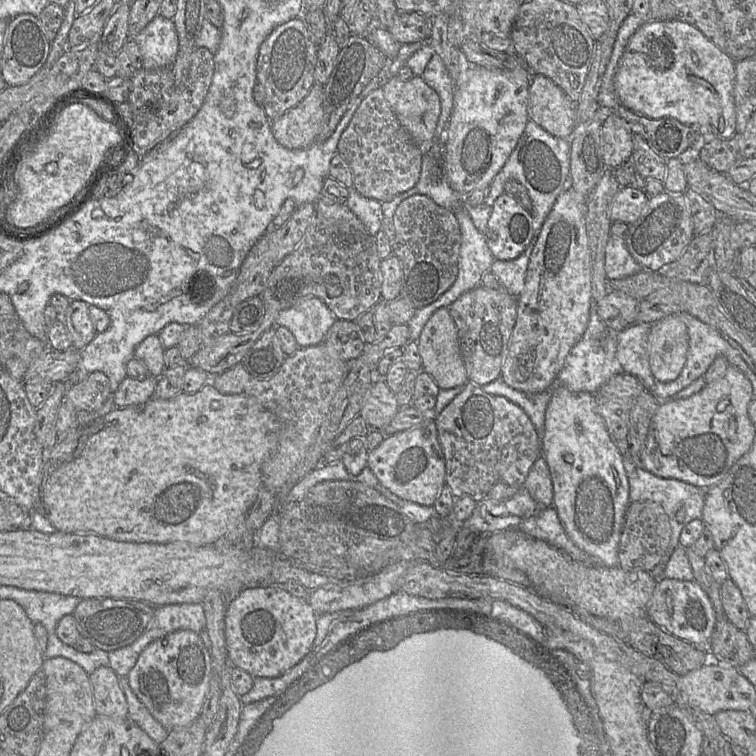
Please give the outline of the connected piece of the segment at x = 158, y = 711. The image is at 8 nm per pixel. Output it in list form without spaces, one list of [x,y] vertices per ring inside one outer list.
[[[178,630],[151,642],[127,675],[138,699],[165,728],[175,729],[193,723],[201,713],[212,676],[212,657],[198,633]]]

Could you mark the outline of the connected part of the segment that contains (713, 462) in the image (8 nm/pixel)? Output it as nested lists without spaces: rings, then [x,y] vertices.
[[[729,366],[722,378],[706,384],[698,393],[688,398],[660,401],[640,455],[641,466],[661,478],[677,479],[701,489],[716,485],[753,445],[755,428],[748,415],[748,407],[753,399],[751,381],[740,369]]]

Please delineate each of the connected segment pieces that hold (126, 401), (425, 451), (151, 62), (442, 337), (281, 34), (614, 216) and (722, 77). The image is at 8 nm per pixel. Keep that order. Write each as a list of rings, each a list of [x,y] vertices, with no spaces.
[[[147,375],[143,379],[126,377],[113,394],[116,408],[137,405],[154,397],[158,378]]]
[[[426,419],[411,429],[386,436],[376,448],[369,451],[367,465],[379,482],[399,498],[424,506],[433,506],[445,485],[445,458],[438,440],[435,420]]]
[[[157,15],[134,38],[142,54],[142,67],[170,67],[178,52],[178,37],[173,19]]]
[[[441,307],[431,315],[421,331],[417,344],[422,358],[422,370],[434,379],[440,389],[451,389],[466,384],[468,378],[460,353],[458,332],[448,307]]]
[[[301,17],[275,27],[259,48],[257,57],[257,82],[265,90],[263,109],[271,121],[279,119],[299,104],[313,85],[318,46],[311,40]]]
[[[620,187],[611,202],[610,220],[633,224],[641,216],[649,198],[643,189]]]
[[[651,20],[630,37],[618,64],[614,88],[621,104],[637,114],[652,119],[674,118],[688,126],[710,124],[718,130],[719,139],[729,140],[736,134],[734,81],[735,61],[697,28],[676,20]]]

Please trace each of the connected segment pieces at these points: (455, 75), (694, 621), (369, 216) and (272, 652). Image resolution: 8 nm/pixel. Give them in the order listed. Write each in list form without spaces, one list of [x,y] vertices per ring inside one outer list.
[[[465,62],[446,66],[454,81],[453,109],[445,132],[442,175],[460,194],[490,186],[522,135],[528,117],[532,74],[524,68],[504,70]]]
[[[666,577],[658,578],[647,608],[647,617],[677,638],[695,646],[706,647],[717,620],[711,599],[696,581],[680,581]]]
[[[352,187],[349,189],[345,204],[363,223],[367,232],[375,236],[380,230],[384,218],[381,202],[362,196]]]
[[[281,585],[259,586],[242,590],[232,601],[227,602],[224,622],[225,622],[225,640],[227,646],[227,656],[229,666],[235,666],[249,673],[252,677],[274,678],[281,676],[294,665],[296,665],[311,649],[317,633],[317,615],[313,611],[308,600],[299,599],[288,593]]]

